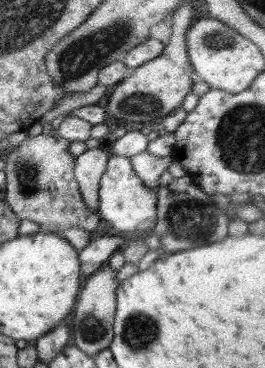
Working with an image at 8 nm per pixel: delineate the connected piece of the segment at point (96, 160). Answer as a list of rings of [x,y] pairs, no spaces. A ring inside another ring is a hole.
[[[98,148],[76,156],[73,173],[86,207],[96,212],[99,206],[99,183],[111,155]]]

